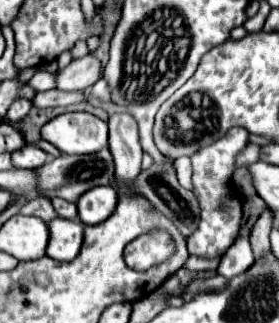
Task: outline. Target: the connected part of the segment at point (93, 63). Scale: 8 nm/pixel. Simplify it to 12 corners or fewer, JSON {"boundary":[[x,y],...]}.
{"boundary":[[92,55],[56,73],[62,91],[84,91],[100,77]]}

